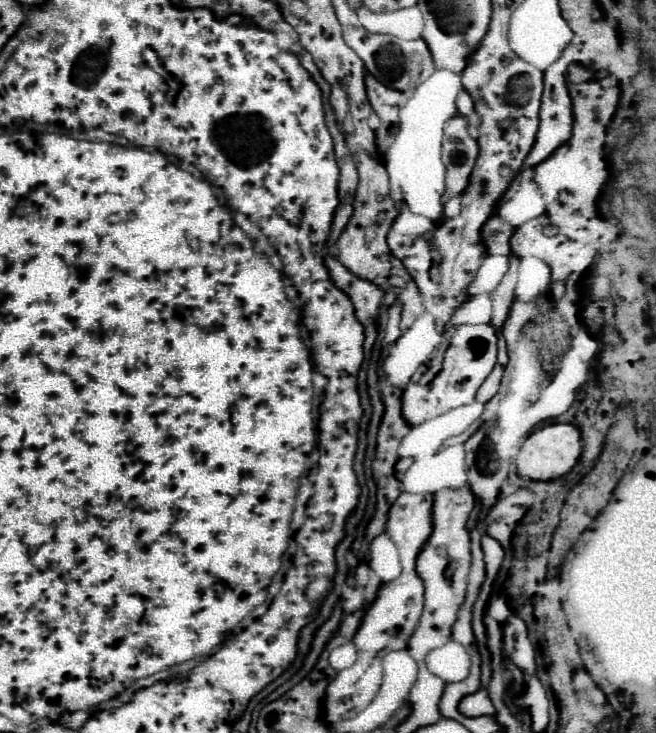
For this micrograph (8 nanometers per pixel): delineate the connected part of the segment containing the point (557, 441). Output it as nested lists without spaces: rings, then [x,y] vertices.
[[[547,424],[539,430],[535,430],[533,434],[529,434],[529,438],[523,442],[521,450],[519,450],[519,458],[517,458],[517,474],[529,480],[555,480],[565,476],[579,460],[583,452],[583,442],[581,442],[581,434],[575,426],[571,424]]]

